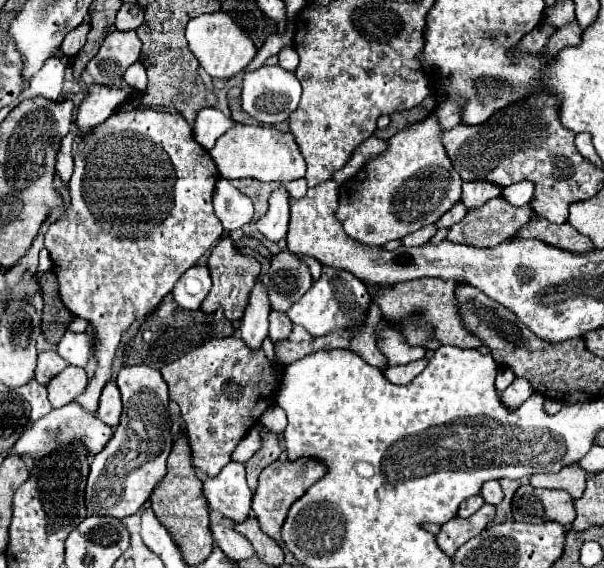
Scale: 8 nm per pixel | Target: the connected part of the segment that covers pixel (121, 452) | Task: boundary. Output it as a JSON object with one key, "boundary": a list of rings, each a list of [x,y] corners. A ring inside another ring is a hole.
{"boundary":[[[124,366],[116,376],[116,384],[122,394],[124,412],[112,440],[92,458],[84,496],[88,516],[102,514],[122,520],[142,508],[154,484],[166,474],[166,458],[172,450],[172,422],[168,412],[168,388],[158,370]]]}

